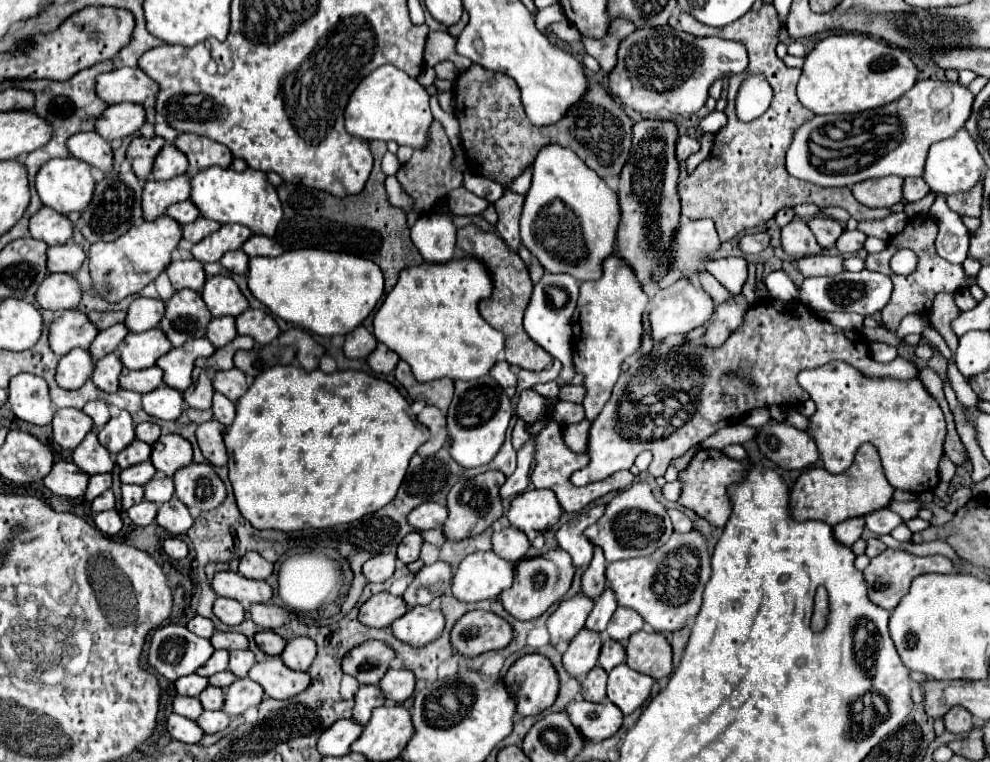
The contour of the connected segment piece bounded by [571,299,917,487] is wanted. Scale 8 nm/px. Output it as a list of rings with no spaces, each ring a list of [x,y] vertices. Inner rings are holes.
[[[763,301],[747,309],[741,327],[729,335],[729,339],[715,351],[703,349],[699,343],[679,343],[675,347],[663,347],[657,353],[649,353],[645,357],[639,357],[631,363],[631,367],[619,377],[617,385],[613,387],[613,395],[599,413],[599,417],[591,423],[589,431],[589,465],[585,469],[579,469],[571,475],[571,483],[577,487],[583,487],[587,483],[605,479],[613,475],[619,469],[631,469],[635,457],[641,451],[651,451],[653,461],[649,465],[649,473],[653,477],[665,475],[667,465],[671,459],[681,457],[687,449],[699,445],[703,439],[711,437],[725,425],[735,425],[741,421],[745,413],[749,413],[755,407],[765,405],[801,405],[809,399],[809,393],[803,391],[797,383],[797,375],[805,369],[817,369],[819,365],[825,365],[829,361],[845,361],[853,365],[855,369],[867,373],[867,375],[885,375],[895,379],[911,379],[917,375],[917,369],[903,357],[895,357],[889,363],[879,363],[871,359],[867,339],[863,333],[857,331],[845,331],[829,325],[827,321],[821,321],[815,313],[807,309],[801,301]],[[739,361],[749,361],[749,369],[745,371],[747,377],[755,383],[755,387],[749,387],[747,381],[741,379],[741,373],[737,371]],[[723,371],[733,371],[735,377],[725,379]]]

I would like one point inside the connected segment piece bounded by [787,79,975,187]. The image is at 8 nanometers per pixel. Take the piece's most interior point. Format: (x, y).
(893, 140)

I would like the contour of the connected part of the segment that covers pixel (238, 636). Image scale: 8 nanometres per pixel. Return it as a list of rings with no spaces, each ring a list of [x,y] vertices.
[[[217,631],[211,637],[211,645],[215,649],[227,649],[227,651],[247,649],[249,647],[249,639],[243,633],[221,633],[221,631]]]

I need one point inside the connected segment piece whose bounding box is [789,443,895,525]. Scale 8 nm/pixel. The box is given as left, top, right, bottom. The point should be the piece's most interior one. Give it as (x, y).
(863, 488)

